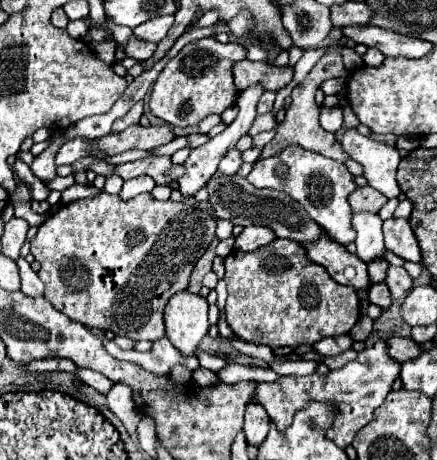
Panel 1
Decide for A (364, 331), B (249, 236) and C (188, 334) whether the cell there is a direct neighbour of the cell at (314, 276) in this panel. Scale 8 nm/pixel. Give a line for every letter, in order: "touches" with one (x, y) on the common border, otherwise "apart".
A: touches (353, 326)
B: touches (255, 249)
C: apart

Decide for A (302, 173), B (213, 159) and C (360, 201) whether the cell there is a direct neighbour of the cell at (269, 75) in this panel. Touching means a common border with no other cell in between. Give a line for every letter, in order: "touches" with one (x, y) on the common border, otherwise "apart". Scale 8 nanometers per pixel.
A: apart
B: touches (253, 86)
C: apart

